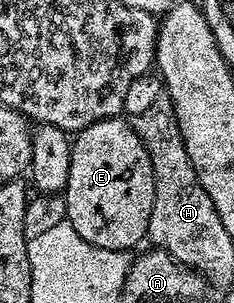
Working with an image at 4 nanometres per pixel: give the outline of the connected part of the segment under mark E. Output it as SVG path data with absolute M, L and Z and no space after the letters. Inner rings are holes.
M109 117L78 130L70 147L64 196L66 220L80 239L96 247L123 251L133 250L133 245L147 240L154 172L152 159L129 120Z

